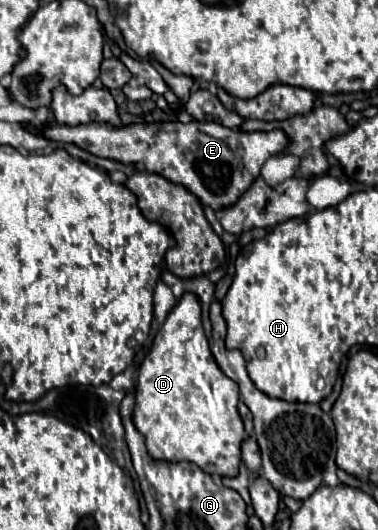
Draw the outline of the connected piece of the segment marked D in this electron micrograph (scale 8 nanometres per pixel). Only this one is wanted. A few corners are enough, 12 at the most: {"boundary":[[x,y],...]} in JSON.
{"boundary":[[194,294],[140,364],[132,420],[154,460],[238,476],[238,384]]}

